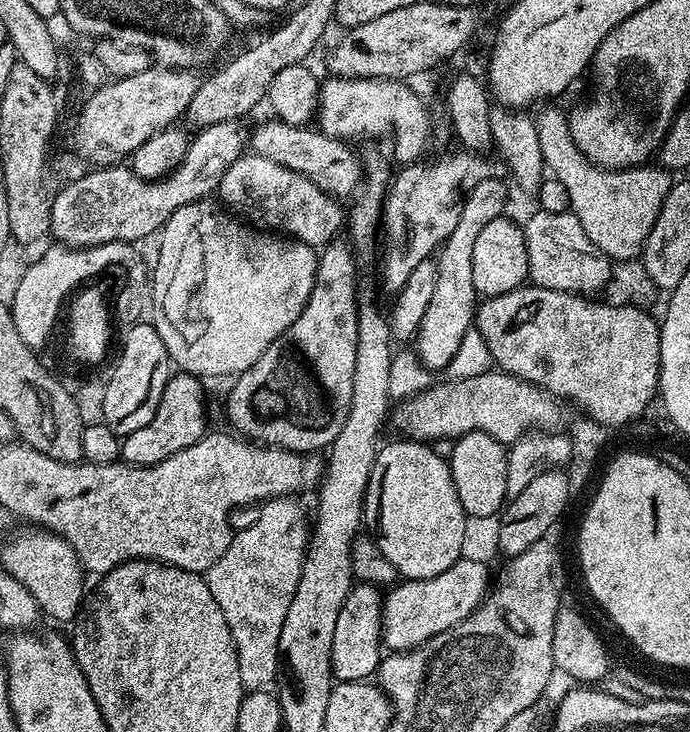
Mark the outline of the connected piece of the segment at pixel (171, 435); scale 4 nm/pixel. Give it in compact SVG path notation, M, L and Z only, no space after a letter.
M169 375L158 402L158 410L154 410L154 418L150 418L142 430L134 430L134 434L120 440L119 459L123 463L145 468L170 458L170 454L178 454L178 450L186 450L186 446L194 446L194 442L202 439L209 425L208 416L204 413L204 388L200 384L203 383L198 376Z

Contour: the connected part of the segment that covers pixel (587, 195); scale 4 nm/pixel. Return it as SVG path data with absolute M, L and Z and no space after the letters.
M552 106L541 107L539 109L541 112L535 113L534 116L538 130L538 146L542 146L545 169L550 173L551 179L562 182L562 186L566 186L570 194L569 209L580 219L582 230L586 230L586 238L590 238L590 242L594 242L598 250L602 250L613 262L637 259L643 253L644 243L650 230L654 230L654 222L658 218L658 210L662 210L662 202L666 202L666 194L670 194L674 183L673 173L663 166L599 168L576 149L574 142L568 136L568 117L565 109L548 107Z

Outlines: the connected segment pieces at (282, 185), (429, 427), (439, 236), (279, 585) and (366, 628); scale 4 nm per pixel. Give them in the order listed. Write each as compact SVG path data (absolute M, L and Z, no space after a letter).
M255 154L240 156L230 170L222 174L218 196L237 217L313 246L333 243L346 224L345 209L340 209L336 205L339 203L314 186L314 182L294 170L286 170L286 166L278 166L278 162L270 162Z
M489 370L474 378L445 381L445 384L433 383L424 392L395 405L390 420L404 431L401 433L405 437L421 442L455 441L471 432L481 432L490 434L490 438L502 445L511 446L533 430L559 429L564 420L560 409L563 407L553 397L508 372Z
M455 150L449 156L444 156L441 160L436 160L433 164L424 164L425 162L417 162L410 164L399 169L400 173L391 177L388 185L387 193L382 201L382 216L386 221L386 228L388 224L388 245L384 248L384 288L391 294L399 293L401 288L406 286L406 282L410 278L410 270L414 270L414 266L418 266L418 262L429 259L443 244L444 239L450 234L450 230L454 230L454 225L458 223L458 214L460 213L460 205L464 202L464 197L468 195L470 190L474 190L474 186L478 186L478 182L486 182L487 180L495 180L503 177L506 172L505 165L499 159L494 158L488 154L481 154L478 152L469 152L467 150Z
M289 494L265 501L250 526L233 533L225 554L205 575L210 594L221 607L230 627L235 649L238 650L238 674L242 674L242 686L248 692L273 689L277 676L278 679L280 676L278 638L297 592L310 538L297 500Z
M357 583L350 590L346 602L342 606L342 614L338 614L338 622L334 626L334 646L332 647L332 675L337 681L363 680L377 671L382 659L382 637L380 634L380 613L382 611L382 592L377 585Z

